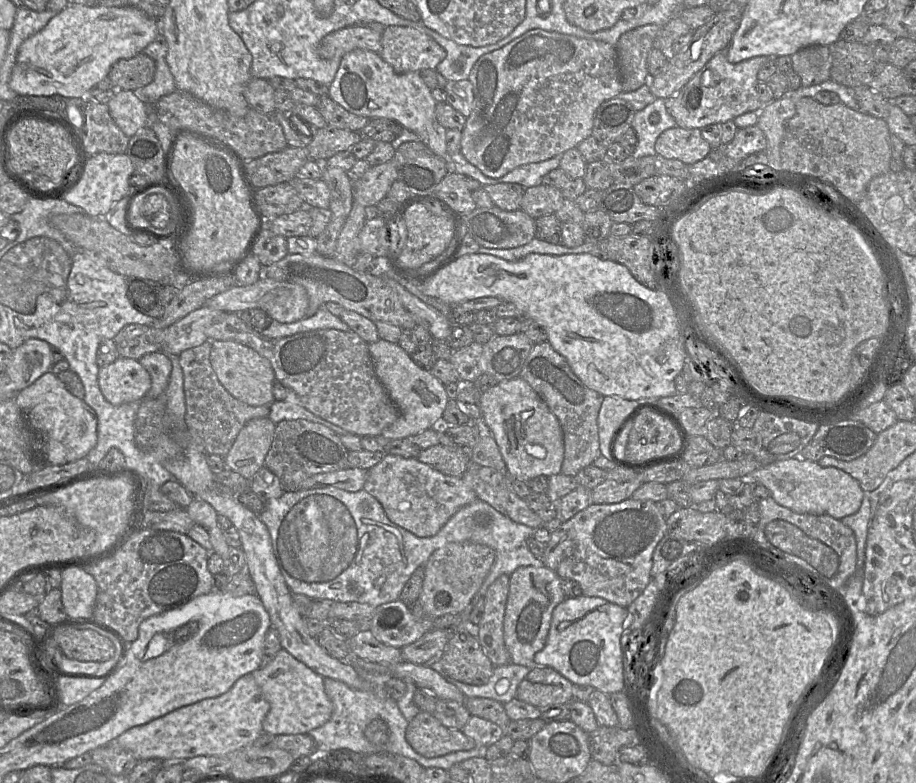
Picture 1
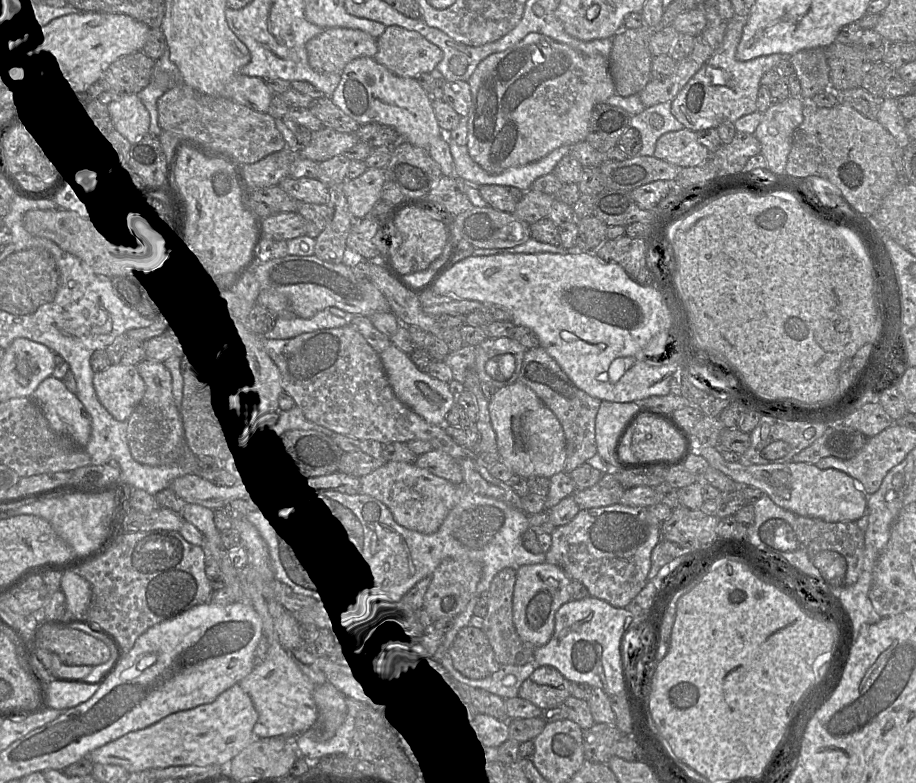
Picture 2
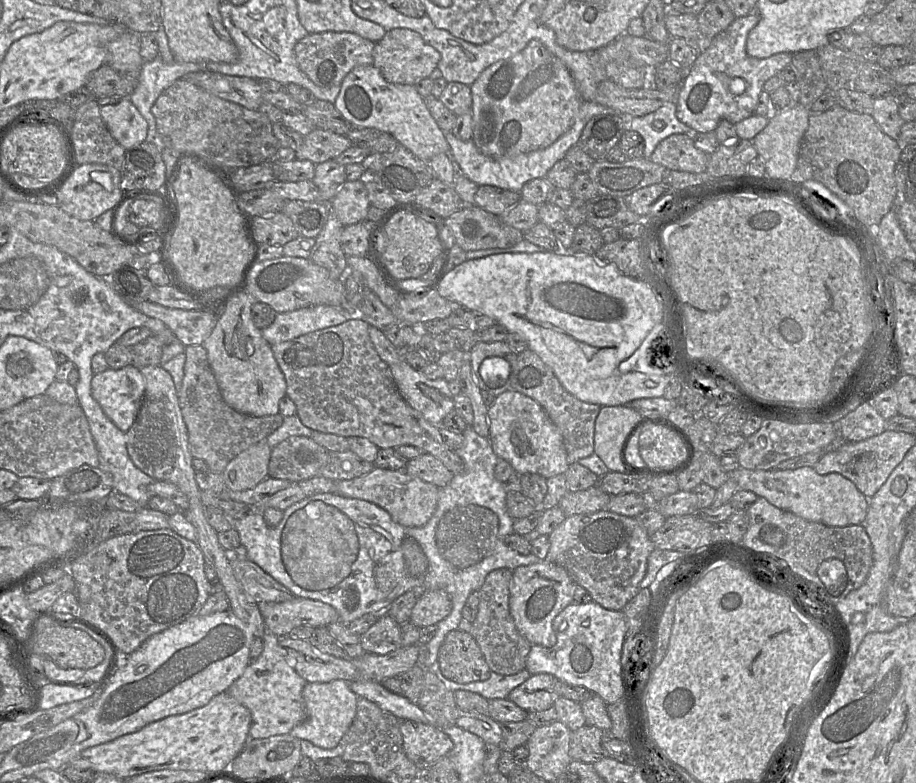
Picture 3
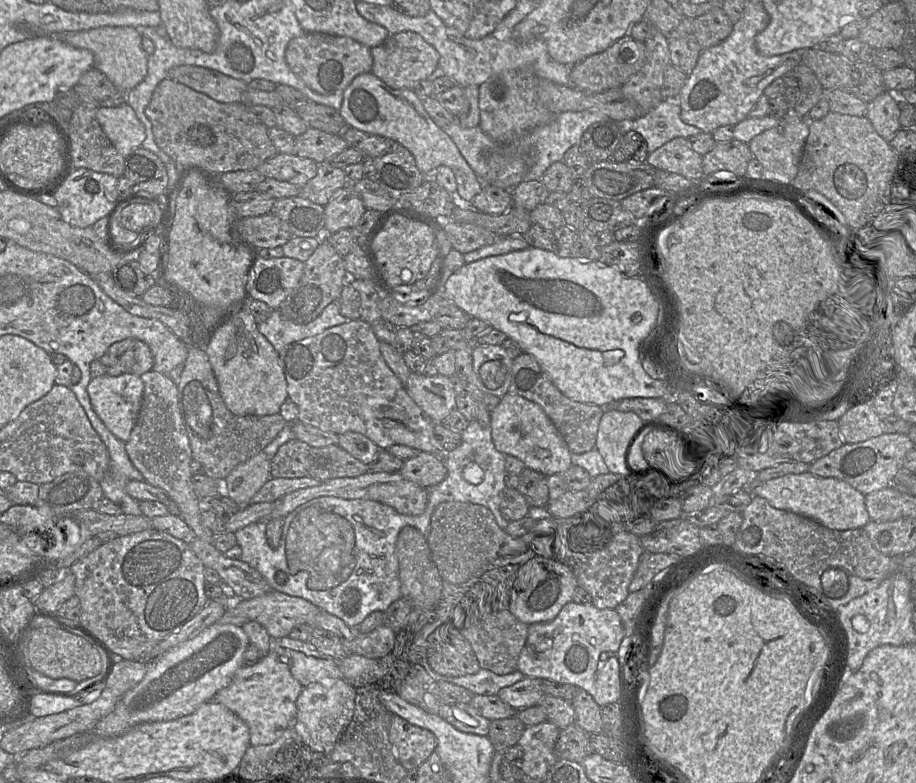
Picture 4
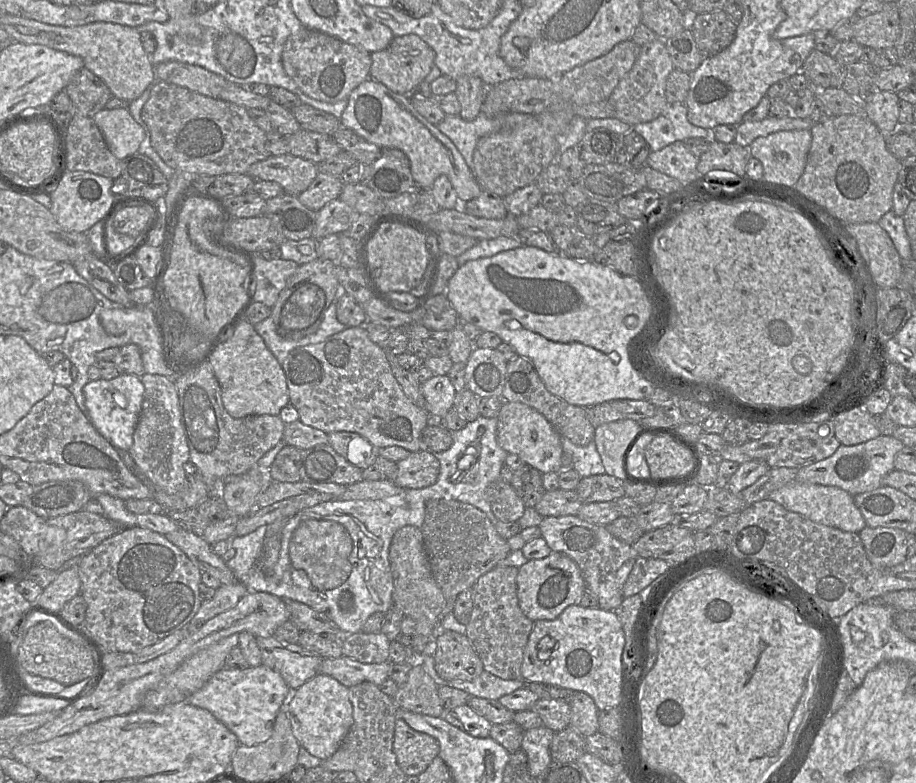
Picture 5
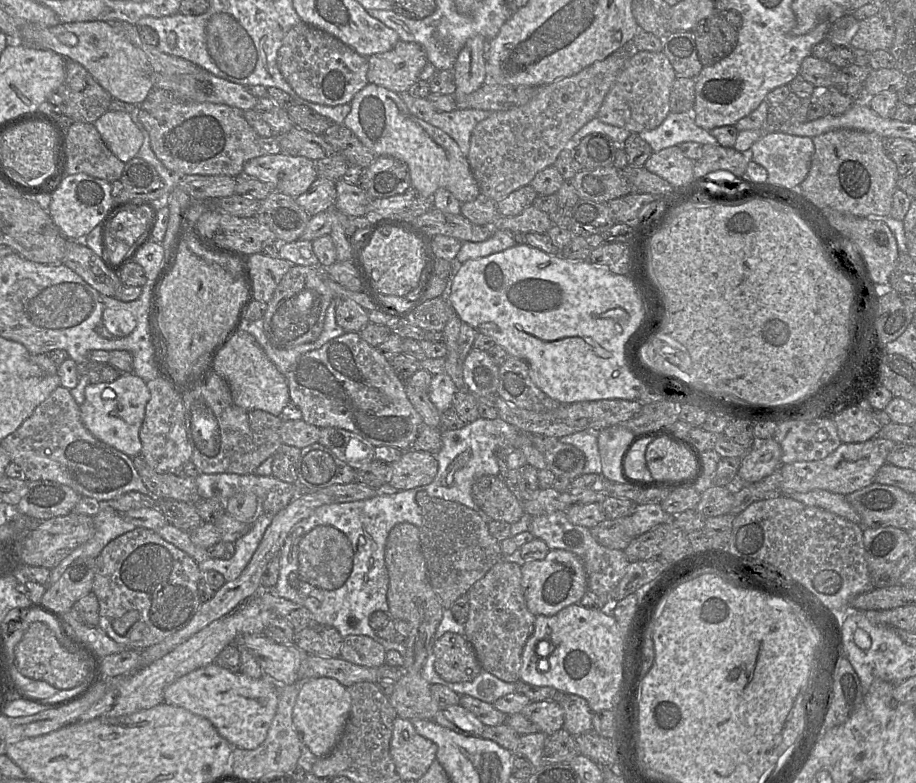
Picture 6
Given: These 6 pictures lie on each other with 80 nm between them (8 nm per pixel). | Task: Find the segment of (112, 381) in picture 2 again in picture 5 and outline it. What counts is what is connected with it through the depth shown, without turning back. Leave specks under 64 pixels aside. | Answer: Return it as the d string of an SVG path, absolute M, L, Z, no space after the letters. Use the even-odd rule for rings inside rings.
M120 374L111 379L89 381L83 388L87 417L95 429L119 452L128 452L133 445L133 434L140 417L144 385L140 377Z

